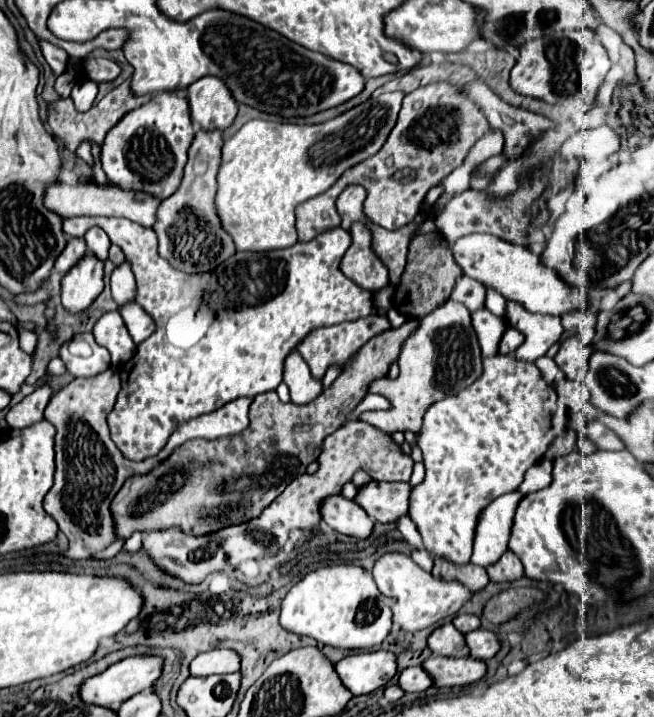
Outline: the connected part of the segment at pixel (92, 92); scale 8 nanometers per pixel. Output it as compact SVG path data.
M90 79L76 83L71 92L71 98L78 112L89 110L98 93L98 85Z

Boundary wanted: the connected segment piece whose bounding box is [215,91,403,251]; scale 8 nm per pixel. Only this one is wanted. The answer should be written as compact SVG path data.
M401 91L383 93L319 125L283 125L253 119L245 123L229 141L225 141L217 173L215 209L221 219L223 231L233 237L237 251L269 251L269 249L287 249L295 245L297 243L295 207L329 189L349 167L375 155L387 141L391 129L395 127L401 101L403 101Z

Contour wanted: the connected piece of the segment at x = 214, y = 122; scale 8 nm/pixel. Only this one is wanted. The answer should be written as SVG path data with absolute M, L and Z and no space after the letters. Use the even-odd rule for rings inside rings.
M207 75L187 87L191 119L203 129L227 129L237 115L237 101L221 79Z

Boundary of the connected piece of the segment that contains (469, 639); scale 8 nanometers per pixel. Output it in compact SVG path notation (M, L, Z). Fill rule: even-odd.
M477 629L477 631L471 631L469 635L465 635L465 643L469 647L469 655L473 659L481 659L481 661L491 659L499 651L497 635L493 631L485 631L485 629Z

